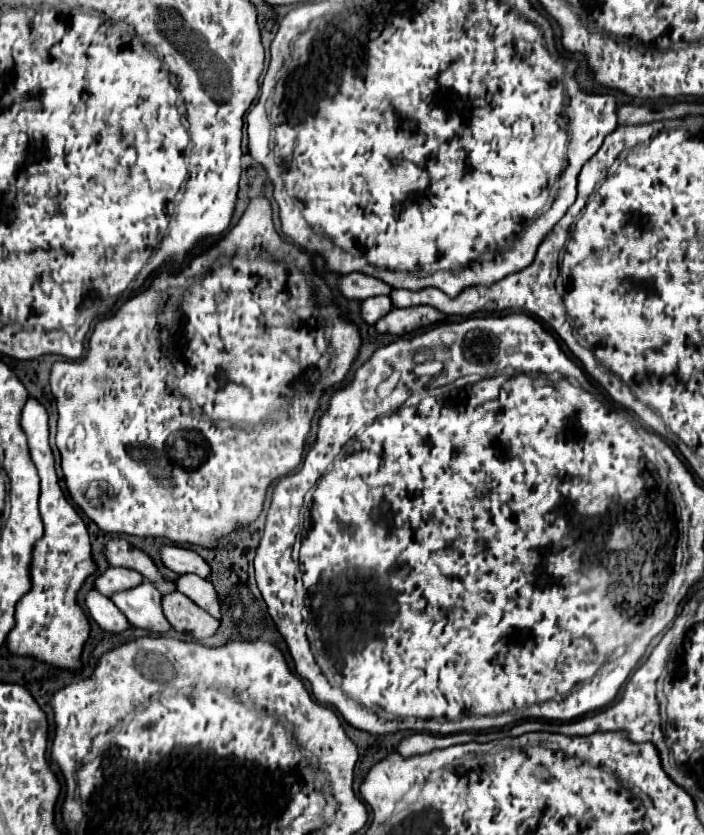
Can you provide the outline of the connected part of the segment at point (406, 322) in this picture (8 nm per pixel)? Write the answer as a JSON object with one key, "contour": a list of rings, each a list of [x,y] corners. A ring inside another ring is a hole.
{"contour":[[[409,307],[409,309],[395,309],[387,313],[383,319],[375,323],[375,327],[379,333],[407,335],[411,331],[435,325],[443,319],[447,319],[447,315],[435,311],[435,307]]]}

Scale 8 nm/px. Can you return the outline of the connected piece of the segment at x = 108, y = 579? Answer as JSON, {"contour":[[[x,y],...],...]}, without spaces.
{"contour":[[[109,567],[97,581],[95,587],[99,593],[111,597],[115,591],[127,591],[131,587],[137,587],[139,583],[143,583],[143,575],[131,569],[123,569],[123,567]]]}

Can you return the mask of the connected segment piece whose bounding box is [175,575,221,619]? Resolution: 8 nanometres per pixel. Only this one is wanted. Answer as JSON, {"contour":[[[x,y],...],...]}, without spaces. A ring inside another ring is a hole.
{"contour":[[[181,575],[177,581],[177,591],[185,593],[189,599],[193,599],[201,609],[205,609],[215,619],[221,619],[221,603],[219,595],[211,581],[201,579],[197,575]]]}

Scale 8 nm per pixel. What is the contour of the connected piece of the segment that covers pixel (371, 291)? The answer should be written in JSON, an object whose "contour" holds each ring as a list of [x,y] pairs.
{"contour":[[[355,271],[351,275],[343,275],[339,289],[347,299],[369,299],[375,295],[389,295],[393,291],[393,287],[383,283],[381,279],[363,275],[359,271]]]}

